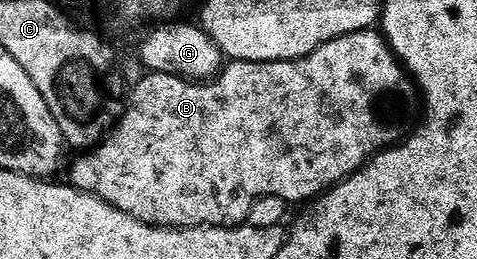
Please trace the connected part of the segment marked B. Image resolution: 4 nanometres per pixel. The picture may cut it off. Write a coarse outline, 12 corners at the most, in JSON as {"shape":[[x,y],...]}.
{"shape":[[375,28],[212,81],[150,72],[70,185],[241,226],[404,141]]}

